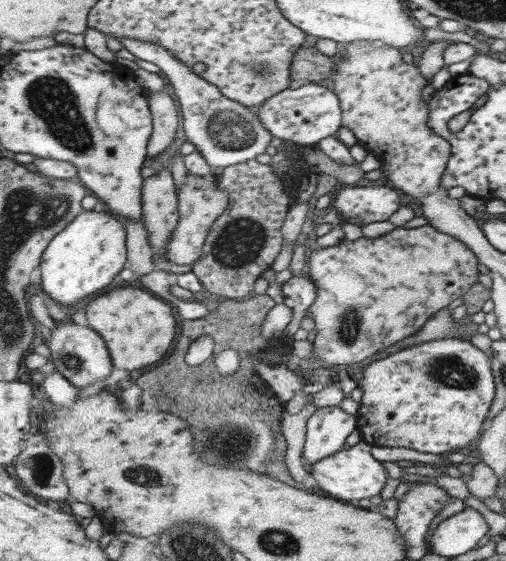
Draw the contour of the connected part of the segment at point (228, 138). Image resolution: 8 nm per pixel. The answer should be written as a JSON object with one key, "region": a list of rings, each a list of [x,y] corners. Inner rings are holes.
{"region":[[[123,36],[113,38],[135,58],[157,65],[168,78],[182,107],[183,134],[200,150],[214,169],[223,170],[226,167],[237,166],[266,152],[266,148],[272,142],[273,133],[261,123],[260,116],[250,112],[246,105],[232,100],[222,93],[217,85],[212,85],[205,77],[195,74],[189,64],[179,60],[157,40],[137,40]]]}

